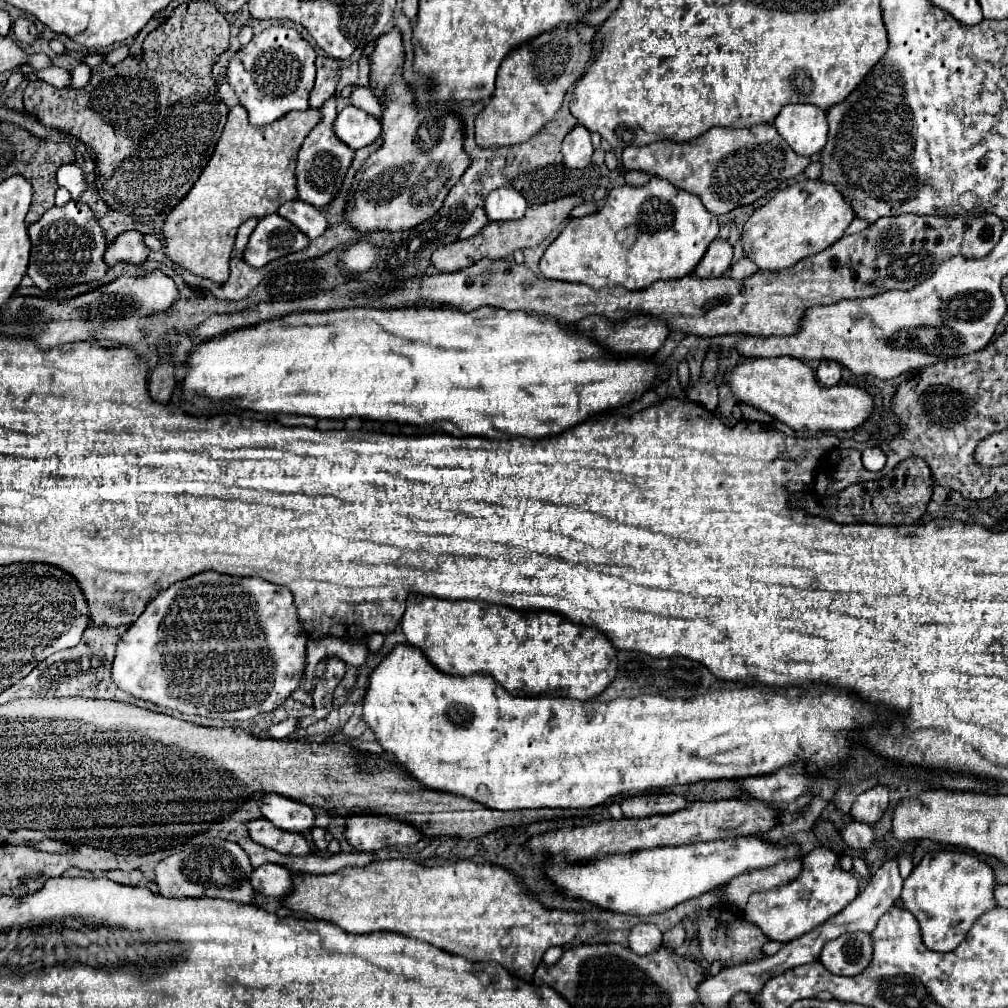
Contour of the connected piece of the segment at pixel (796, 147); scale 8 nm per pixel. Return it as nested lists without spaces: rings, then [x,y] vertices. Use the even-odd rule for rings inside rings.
[[[785,105],[773,125],[797,155],[815,155],[827,141],[827,113],[815,105]]]

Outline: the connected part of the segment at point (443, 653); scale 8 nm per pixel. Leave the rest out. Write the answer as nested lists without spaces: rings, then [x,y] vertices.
[[[411,597],[407,601],[407,609],[405,609],[405,615],[401,619],[401,629],[405,633],[407,643],[421,649],[423,655],[427,657],[427,661],[435,669],[439,669],[441,673],[459,675],[459,677],[469,677],[469,675],[475,675],[475,673],[489,675],[489,677],[495,679],[497,685],[501,685],[511,695],[519,695],[523,691],[521,695],[527,695],[527,697],[569,697],[569,699],[589,701],[589,699],[601,695],[611,685],[611,681],[615,679],[615,673],[617,673],[617,651],[601,631],[597,631],[595,627],[585,627],[585,625],[579,625],[579,623],[573,623],[573,621],[569,621],[563,615],[553,613],[553,611],[513,611],[511,607],[489,605],[485,601],[447,601],[447,599],[437,599],[437,597],[417,597],[417,601],[415,601],[415,597]]]

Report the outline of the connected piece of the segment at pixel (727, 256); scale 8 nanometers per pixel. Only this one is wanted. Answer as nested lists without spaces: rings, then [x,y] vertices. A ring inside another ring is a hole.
[[[715,239],[709,245],[697,269],[693,271],[693,275],[703,277],[703,279],[721,277],[731,267],[731,259],[733,259],[733,245],[727,239]]]

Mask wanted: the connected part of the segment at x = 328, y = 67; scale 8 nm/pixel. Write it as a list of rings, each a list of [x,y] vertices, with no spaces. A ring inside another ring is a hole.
[[[319,55],[316,58],[315,87],[311,91],[311,107],[321,107],[327,99],[337,93],[337,83],[341,77],[341,67],[331,57]]]

